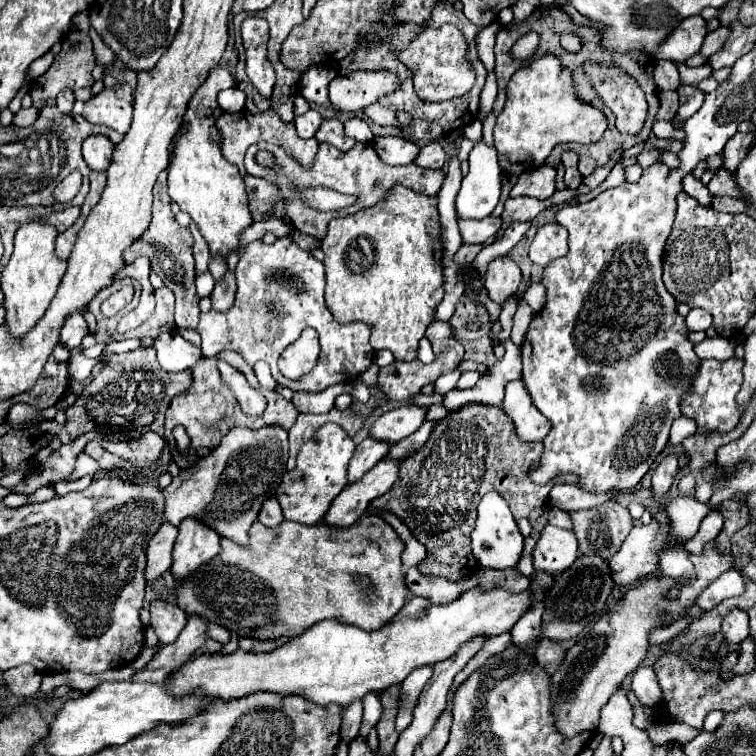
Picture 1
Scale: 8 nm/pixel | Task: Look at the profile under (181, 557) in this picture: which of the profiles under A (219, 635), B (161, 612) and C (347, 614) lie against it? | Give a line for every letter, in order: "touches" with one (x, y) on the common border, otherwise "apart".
A: apart
B: apart
C: touches (205, 563)

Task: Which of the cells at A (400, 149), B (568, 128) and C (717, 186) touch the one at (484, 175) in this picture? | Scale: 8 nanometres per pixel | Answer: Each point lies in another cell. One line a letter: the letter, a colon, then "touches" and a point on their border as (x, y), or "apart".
A: apart
B: touches (498, 160)
C: apart

